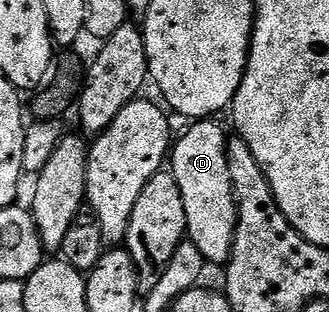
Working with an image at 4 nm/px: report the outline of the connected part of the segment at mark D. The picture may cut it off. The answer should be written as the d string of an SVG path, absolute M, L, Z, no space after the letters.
M195 121L183 136L176 138L173 150L169 155L169 170L174 175L181 189L181 201L185 201L185 217L187 218L186 238L197 249L201 249L201 257L208 264L226 264L231 258L231 250L235 244L235 226L239 220L239 208L235 202L235 190L231 187L229 165L227 164L227 140L215 121Z

